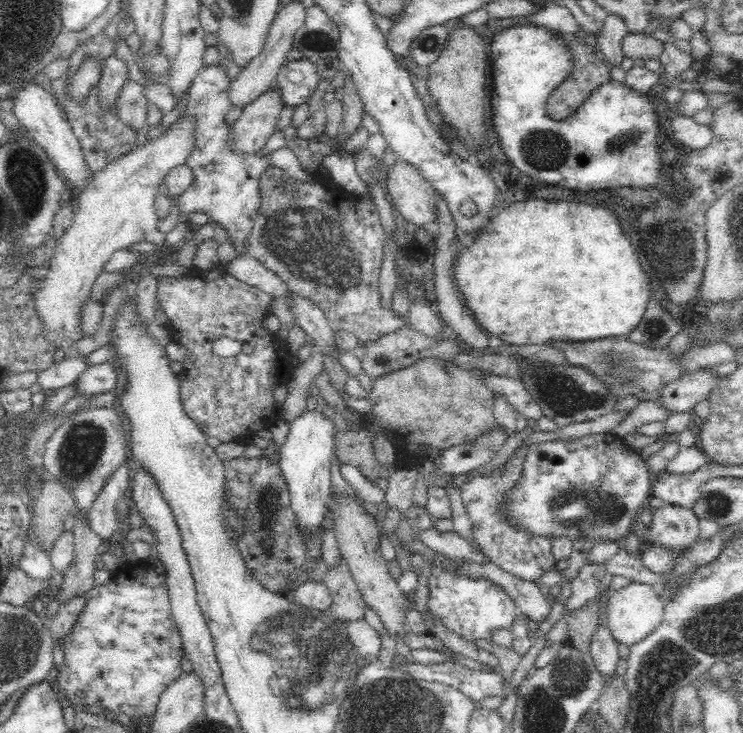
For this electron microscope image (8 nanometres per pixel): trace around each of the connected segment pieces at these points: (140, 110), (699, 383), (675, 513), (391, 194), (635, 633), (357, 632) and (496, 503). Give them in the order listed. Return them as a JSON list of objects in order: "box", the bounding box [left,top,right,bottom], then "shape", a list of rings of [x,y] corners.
[{"box":[116,79,149,131],"shape":[[[128,79],[117,98],[116,114],[132,130],[138,131],[140,128],[148,126],[147,106],[149,102],[144,97],[142,87],[132,79]]]},{"box":[660,366,724,412],"shape":[[[704,366],[698,370],[692,370],[682,375],[676,382],[668,384],[660,394],[660,405],[676,412],[694,410],[696,404],[703,400],[709,400],[712,392],[718,388],[718,383],[724,377],[712,370],[712,367]]]},{"box":[645,503,699,552],"shape":[[[664,503],[653,511],[645,538],[649,545],[658,544],[679,552],[694,544],[699,532],[699,518],[693,509]]]},{"box":[387,159,438,227],"shape":[[[397,159],[387,173],[387,197],[394,210],[419,227],[437,220],[438,195],[416,167]]]},{"box":[607,581,666,646],"shape":[[[631,581],[627,586],[621,587],[609,593],[607,613],[609,628],[617,642],[632,646],[634,642],[640,642],[662,622],[666,601],[650,584]]]},{"box":[347,618,380,662],"shape":[[[365,618],[347,623],[348,640],[355,646],[363,662],[376,662],[380,652],[380,636]]]},{"box":[459,442,556,585],"shape":[[[522,442],[505,464],[494,468],[490,474],[466,476],[459,488],[464,508],[474,525],[476,542],[485,552],[487,561],[522,580],[540,585],[542,575],[548,570],[552,570],[552,566],[556,562],[554,553],[552,553],[554,539],[542,537],[542,535],[532,535],[518,529],[516,525],[510,523],[510,519],[506,517],[503,506],[501,506],[501,500],[505,494],[512,490],[518,481],[521,481],[521,476],[524,474],[524,462],[526,462],[528,454],[530,454],[530,445]]]}]

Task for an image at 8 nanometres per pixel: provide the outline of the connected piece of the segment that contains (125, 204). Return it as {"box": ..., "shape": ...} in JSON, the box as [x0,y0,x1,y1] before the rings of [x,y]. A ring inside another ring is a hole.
{"box":[35,110,196,352],"shape":[[[187,110],[180,114],[180,116],[164,130],[164,132],[158,134],[156,138],[152,138],[148,140],[146,143],[142,145],[136,145],[134,148],[130,150],[130,152],[119,156],[114,160],[110,160],[108,166],[106,168],[93,172],[89,185],[87,186],[84,192],[79,192],[74,196],[76,203],[76,210],[73,216],[73,221],[71,225],[66,229],[66,232],[57,240],[53,255],[50,259],[50,268],[49,271],[45,273],[45,276],[42,278],[42,284],[40,290],[35,294],[36,301],[36,310],[40,320],[42,321],[46,338],[53,344],[57,349],[62,348],[65,352],[74,352],[74,340],[80,340],[82,338],[82,331],[80,331],[80,321],[78,321],[78,314],[80,314],[80,306],[82,306],[82,302],[86,302],[86,298],[90,298],[90,290],[92,290],[92,285],[96,280],[98,274],[100,274],[100,270],[102,270],[102,266],[108,262],[108,258],[112,256],[113,252],[116,250],[124,249],[124,248],[132,248],[134,244],[138,244],[142,241],[153,242],[156,244],[156,248],[160,248],[162,244],[165,242],[166,233],[160,231],[156,224],[159,221],[158,215],[155,213],[155,200],[159,194],[159,186],[163,184],[164,177],[170,172],[170,169],[173,169],[175,166],[184,165],[187,161],[187,158],[190,156],[190,153],[195,149],[195,130],[196,130],[196,121],[195,116],[191,114],[187,114]]]}

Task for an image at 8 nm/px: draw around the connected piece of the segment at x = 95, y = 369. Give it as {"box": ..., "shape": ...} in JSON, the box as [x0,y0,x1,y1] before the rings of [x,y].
{"box":[78,363,118,395],"shape":[[[112,363],[90,365],[78,378],[78,394],[100,395],[115,389],[118,382],[118,370]]]}

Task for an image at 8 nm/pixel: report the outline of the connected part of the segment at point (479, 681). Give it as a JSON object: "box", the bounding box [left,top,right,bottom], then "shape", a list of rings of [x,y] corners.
{"box":[393,661,505,704],"shape":[[[405,661],[404,666],[396,666],[393,664],[393,669],[399,669],[408,675],[414,675],[416,678],[426,680],[428,682],[440,682],[448,686],[453,686],[461,690],[470,700],[479,704],[486,696],[502,696],[505,689],[504,681],[500,673],[494,674],[491,672],[478,672],[470,670],[470,668],[461,666],[459,663],[442,662],[442,664],[431,665],[416,665],[411,661]]]}

